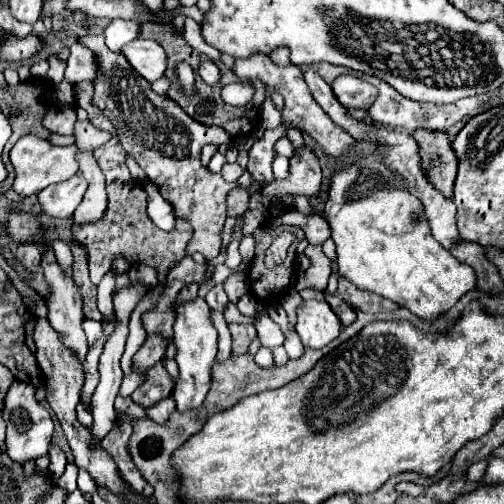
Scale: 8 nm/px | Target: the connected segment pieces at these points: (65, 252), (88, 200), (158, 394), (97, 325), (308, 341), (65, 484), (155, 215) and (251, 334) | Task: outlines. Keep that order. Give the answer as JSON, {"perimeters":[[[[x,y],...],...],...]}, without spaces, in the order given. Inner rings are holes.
{"perimeters":[[[[54,239],[54,241],[52,241],[52,249],[54,249],[56,257],[58,257],[58,263],[62,263],[62,267],[64,267],[64,269],[68,271],[68,275],[70,275],[70,267],[72,267],[72,251],[70,251],[70,247],[68,247],[64,241]]],[[[78,151],[78,163],[84,179],[88,181],[88,191],[84,195],[84,201],[74,211],[72,221],[76,225],[80,223],[96,223],[106,213],[106,191],[104,191],[104,175],[100,167],[94,161],[92,153]]],[[[158,361],[154,367],[150,367],[146,375],[148,375],[148,377],[146,377],[146,383],[140,385],[140,387],[130,395],[130,397],[134,399],[134,403],[142,405],[144,409],[156,405],[160,399],[166,399],[166,397],[172,393],[172,387],[174,387],[172,377],[170,377],[170,373],[164,369],[162,361]]],[[[85,319],[82,323],[82,328],[86,334],[88,346],[91,347],[93,343],[103,336],[103,327],[101,321],[94,321]]],[[[304,301],[296,315],[296,333],[306,347],[322,349],[340,333],[342,323],[326,301]]],[[[66,465],[66,471],[58,479],[58,485],[66,491],[74,491],[76,489],[76,477],[78,477],[78,467],[76,465]]],[[[154,183],[146,185],[146,193],[148,193],[148,217],[152,219],[152,223],[164,231],[172,231],[174,219],[176,219],[174,205],[160,195],[160,191]]],[[[228,323],[228,329],[232,333],[232,357],[244,355],[248,351],[248,345],[256,337],[254,325],[242,325],[242,323]]]]}

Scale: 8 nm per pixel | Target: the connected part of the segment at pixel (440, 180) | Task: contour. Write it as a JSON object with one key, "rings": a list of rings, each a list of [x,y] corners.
{"rings":[[[416,129],[412,137],[420,145],[422,167],[428,173],[428,179],[442,191],[444,195],[452,197],[454,177],[456,177],[456,155],[450,147],[450,139],[438,131],[424,131]]]}

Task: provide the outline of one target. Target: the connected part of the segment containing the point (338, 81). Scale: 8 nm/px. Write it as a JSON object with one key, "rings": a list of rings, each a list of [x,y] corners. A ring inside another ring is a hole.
{"rings":[[[354,75],[336,77],[332,83],[332,91],[344,107],[352,107],[352,109],[368,109],[378,95],[374,85]]]}

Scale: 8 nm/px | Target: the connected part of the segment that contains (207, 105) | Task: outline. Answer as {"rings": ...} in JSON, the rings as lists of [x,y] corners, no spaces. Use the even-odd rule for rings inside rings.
{"rings":[[[222,69],[222,81],[218,81],[216,85],[206,85],[206,83],[196,75],[198,93],[196,93],[192,99],[184,99],[178,91],[168,91],[166,97],[170,97],[172,101],[176,101],[192,119],[196,119],[196,121],[200,121],[200,123],[204,123],[204,125],[220,125],[220,127],[224,127],[232,137],[236,137],[236,135],[250,135],[250,133],[258,127],[254,121],[258,119],[258,107],[260,107],[262,101],[264,101],[264,85],[262,85],[262,83],[254,83],[254,99],[252,99],[248,105],[244,105],[244,107],[234,107],[234,105],[224,103],[222,95],[220,95],[222,87],[228,85],[228,83],[232,83],[232,81],[238,81],[238,79],[236,79],[236,75],[230,73],[230,69]]]}

